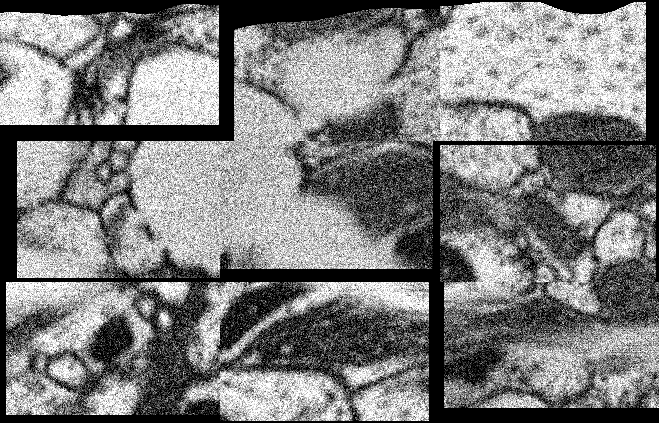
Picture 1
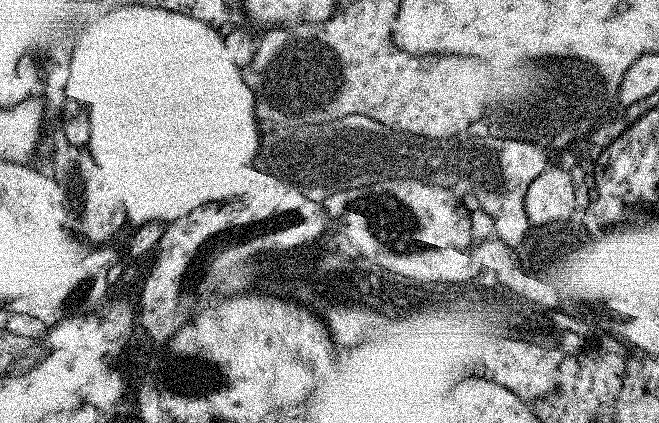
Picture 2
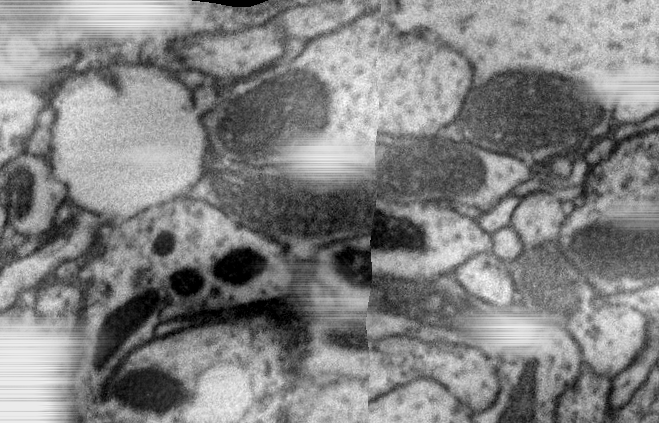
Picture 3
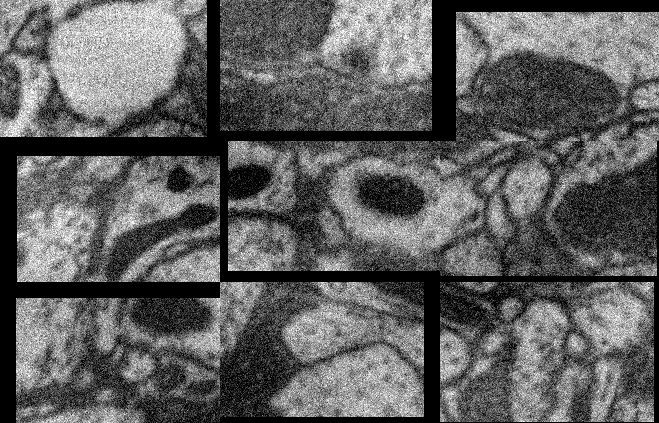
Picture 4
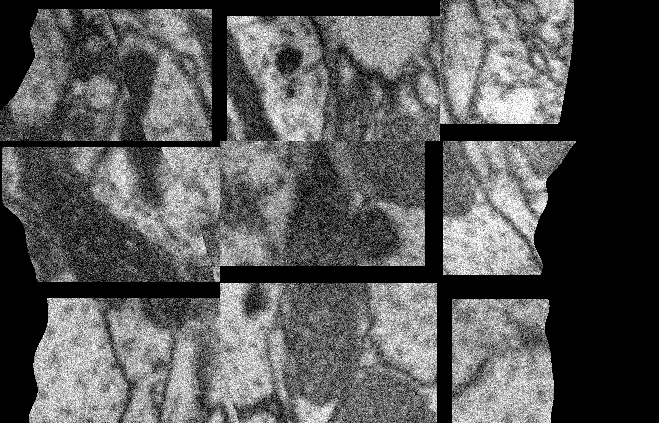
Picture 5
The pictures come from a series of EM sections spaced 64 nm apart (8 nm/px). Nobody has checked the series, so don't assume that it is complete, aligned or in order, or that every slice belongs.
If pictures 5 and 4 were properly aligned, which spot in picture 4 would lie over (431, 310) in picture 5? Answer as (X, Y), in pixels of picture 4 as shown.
(413, 23)

